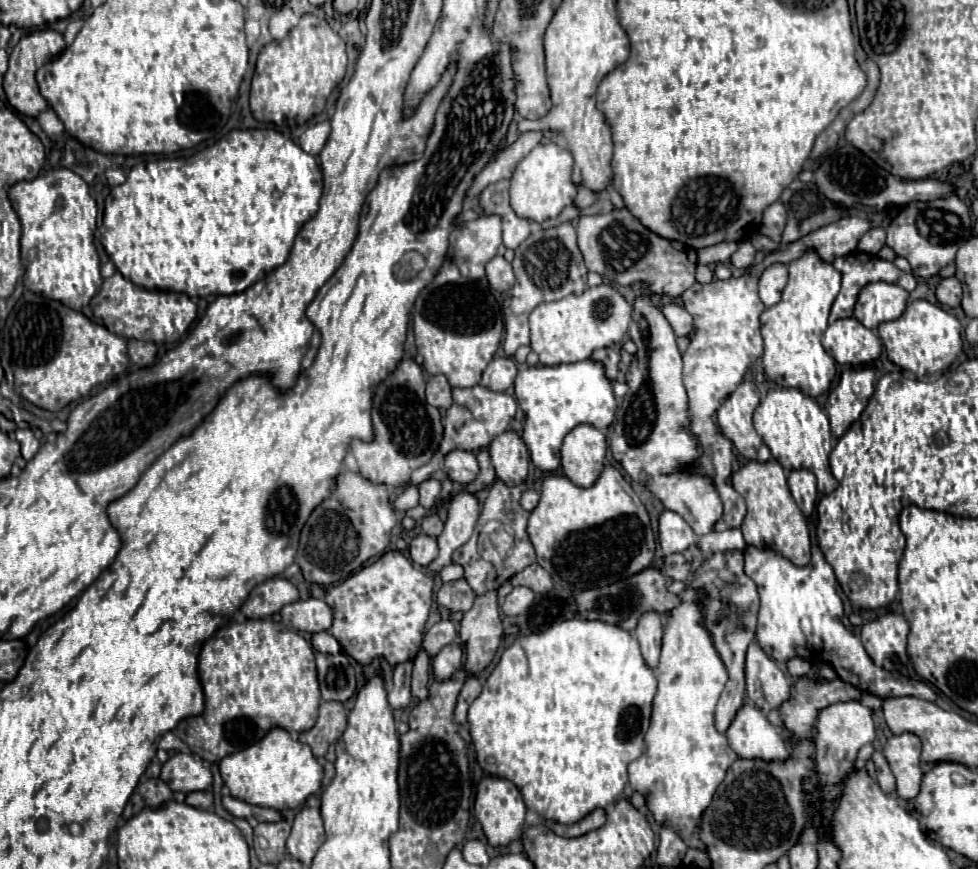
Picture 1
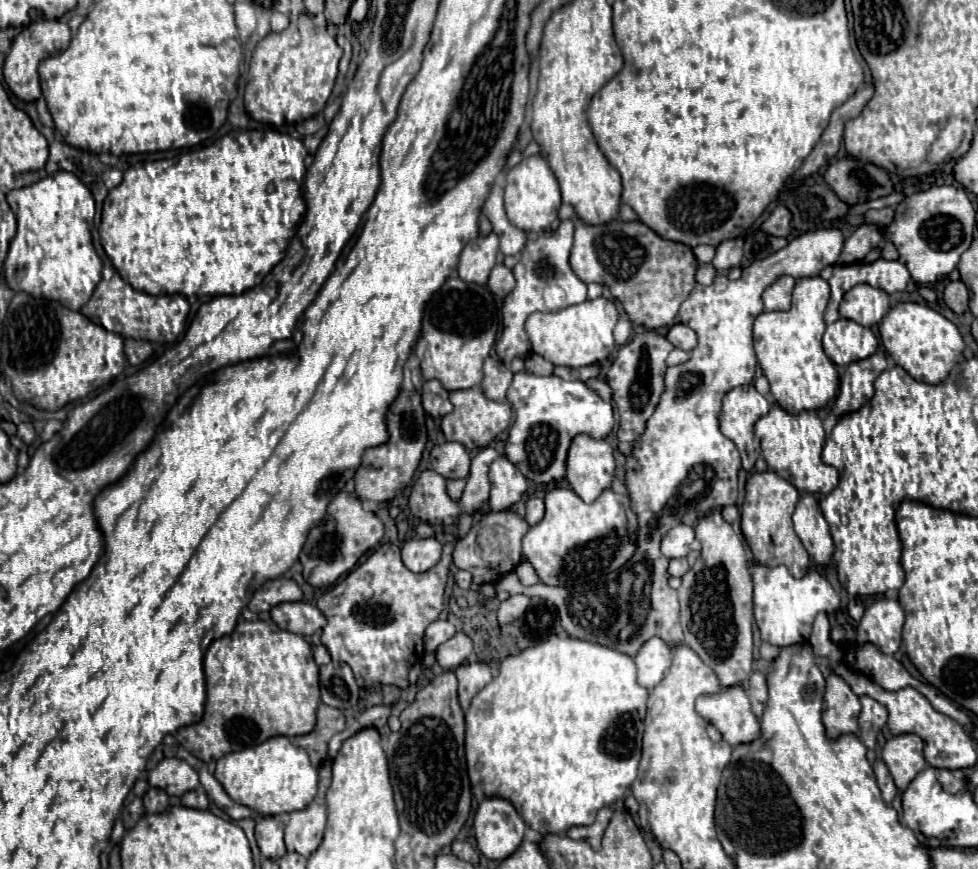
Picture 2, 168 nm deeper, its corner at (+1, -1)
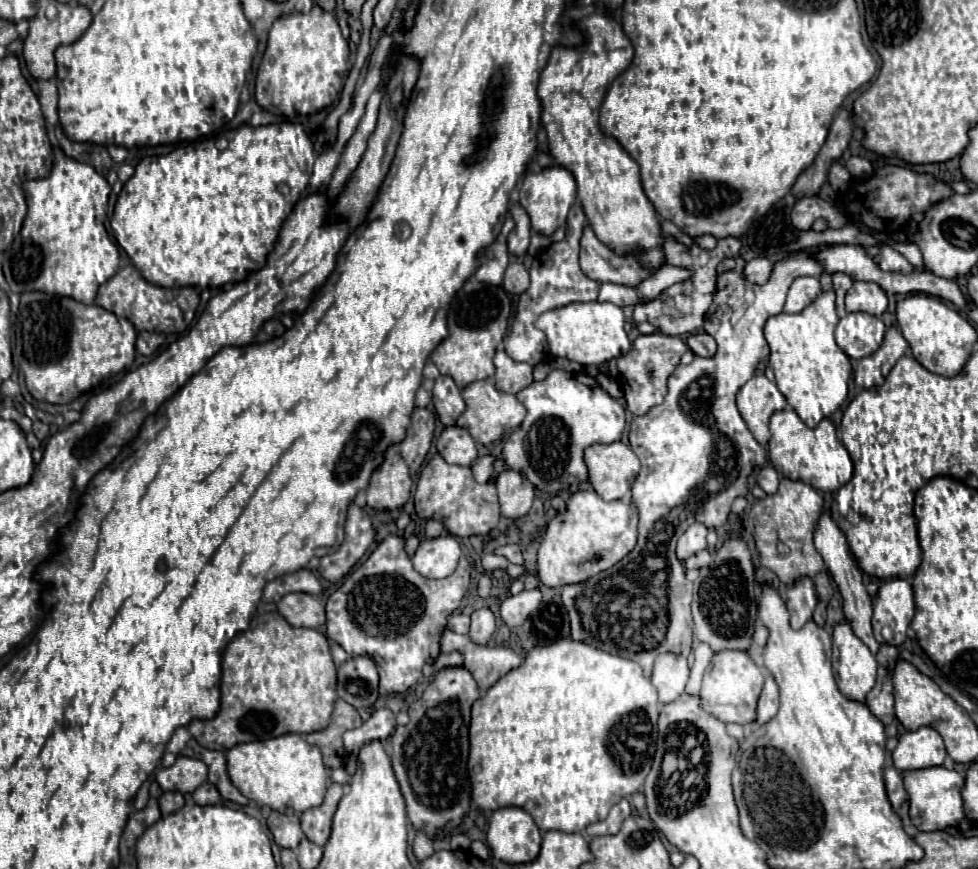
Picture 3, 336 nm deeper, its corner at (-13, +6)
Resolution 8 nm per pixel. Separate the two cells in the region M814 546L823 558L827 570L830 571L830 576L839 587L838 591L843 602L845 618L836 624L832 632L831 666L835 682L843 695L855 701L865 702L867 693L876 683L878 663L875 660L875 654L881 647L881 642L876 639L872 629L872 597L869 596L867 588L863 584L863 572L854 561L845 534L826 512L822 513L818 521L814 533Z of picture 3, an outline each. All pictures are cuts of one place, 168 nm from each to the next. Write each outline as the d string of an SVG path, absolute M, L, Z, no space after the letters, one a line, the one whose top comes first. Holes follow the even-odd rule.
M823 512L818 521L816 531L814 533L814 546L820 553L821 558L825 562L827 570L830 571L830 576L835 581L838 591L842 598L842 608L844 617L849 621L853 633L863 641L864 645L869 647L873 655L877 654L881 647L881 642L874 636L872 629L872 597L869 596L866 586L863 584L862 570L854 561L850 552L847 538L845 534L839 529L835 520L830 517L830 514Z
M844 618L833 632L831 666L841 693L859 702L865 702L867 693L876 683L878 663L869 647L856 637L849 621Z

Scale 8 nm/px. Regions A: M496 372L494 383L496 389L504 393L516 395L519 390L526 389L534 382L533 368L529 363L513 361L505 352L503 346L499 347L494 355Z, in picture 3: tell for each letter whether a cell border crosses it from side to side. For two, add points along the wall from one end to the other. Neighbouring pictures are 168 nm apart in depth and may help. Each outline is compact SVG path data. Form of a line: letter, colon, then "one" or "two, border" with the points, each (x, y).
A: one

